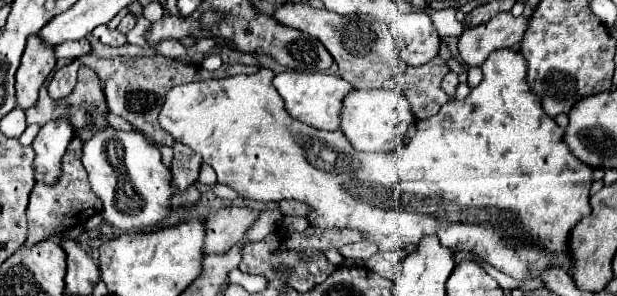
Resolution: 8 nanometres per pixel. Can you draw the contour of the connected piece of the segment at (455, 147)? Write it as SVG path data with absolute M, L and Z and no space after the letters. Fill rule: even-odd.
M495 50L491 52L491 56L483 62L481 66L483 70L483 80L477 88L471 90L471 94L465 100L449 100L435 116L427 118L427 120L419 120L419 130L415 132L415 136L411 138L411 142L403 148L397 148L393 152L387 154L371 154L371 152L359 152L355 150L347 138L343 136L341 130L335 132L325 132L325 130L317 130L311 128L295 118L289 116L289 112L285 110L285 102L283 98L277 94L275 86L273 86L273 72L261 68L255 74L239 74L239 76L229 76L229 78L219 78L219 80L203 80L199 82L191 82L181 84L171 88L165 96L163 108L159 112L159 124L163 130L167 130L177 142L189 146L191 150L195 150L197 154L203 156L203 162L209 164L215 174L217 174L217 182L225 184L229 188L233 188L239 196L243 198L253 198L253 200L261 200L261 202L271 202L271 200L285 200L285 198L293 198L293 200L301 200L307 202L311 206L311 214L307 216L309 224L321 226L321 228L331 228L331 226L339 226L339 228L357 228L363 230L367 234L367 238L375 244L379 244L379 250L403 250L409 244L417 244L423 236L427 234L435 234L443 246L459 250L459 252L473 252L477 254L481 260L485 260L487 264L491 264L493 268L505 272L507 276L515 278L515 280L531 280L541 276L543 272L551 270L551 266L561 268L563 272L571 274L573 272L573 256L571 256L571 248L569 248L569 236L571 230L577 226L577 222L581 218L585 218L587 214L591 214L591 204L589 204L589 190L593 184L593 172L595 168L581 162L579 158L575 158L569 150L569 146L565 144L565 134L563 128L557 126L557 122L553 118L549 118L543 108L539 98L535 98L535 94L529 92L529 86L525 84L525 74L527 74L527 62L525 58L517 52L517 50Z

